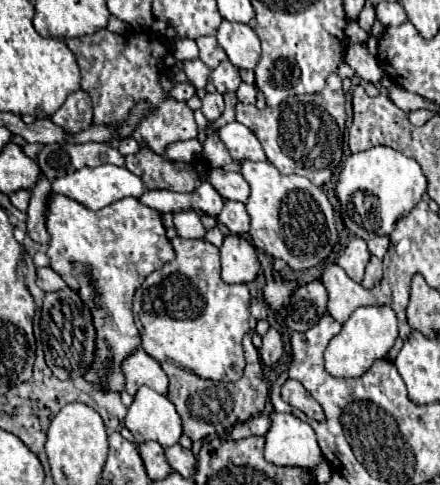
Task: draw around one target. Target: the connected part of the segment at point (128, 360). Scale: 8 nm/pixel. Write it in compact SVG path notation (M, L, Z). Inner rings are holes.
M142 348L128 354L122 362L122 376L124 376L124 390L128 394L134 394L138 386L150 386L160 394L166 394L168 378L162 372L160 364L150 358Z

